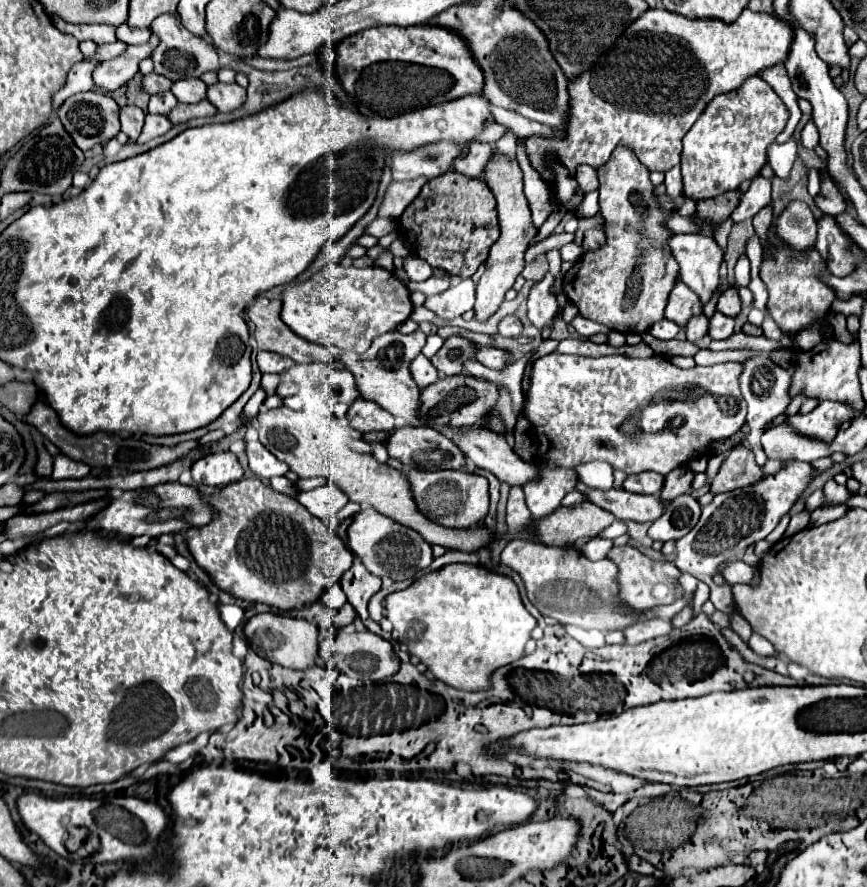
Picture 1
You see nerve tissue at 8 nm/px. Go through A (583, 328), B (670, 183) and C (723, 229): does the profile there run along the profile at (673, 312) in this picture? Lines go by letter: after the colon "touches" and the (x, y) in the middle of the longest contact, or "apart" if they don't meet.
A: apart
B: apart
C: apart

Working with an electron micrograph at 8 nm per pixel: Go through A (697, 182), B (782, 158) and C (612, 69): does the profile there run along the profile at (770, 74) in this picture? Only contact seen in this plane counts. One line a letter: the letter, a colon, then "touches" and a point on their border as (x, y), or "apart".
A: touches (780, 99)
B: touches (785, 141)
C: touches (768, 67)

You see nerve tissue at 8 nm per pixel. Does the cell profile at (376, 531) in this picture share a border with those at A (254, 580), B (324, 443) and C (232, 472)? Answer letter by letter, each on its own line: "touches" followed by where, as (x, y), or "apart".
A: touches (349, 550)
B: touches (399, 522)
C: apart

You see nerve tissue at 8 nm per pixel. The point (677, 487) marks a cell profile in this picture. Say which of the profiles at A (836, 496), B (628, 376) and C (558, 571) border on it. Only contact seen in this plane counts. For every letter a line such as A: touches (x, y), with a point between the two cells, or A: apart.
A: apart
B: touches (675, 469)
C: apart

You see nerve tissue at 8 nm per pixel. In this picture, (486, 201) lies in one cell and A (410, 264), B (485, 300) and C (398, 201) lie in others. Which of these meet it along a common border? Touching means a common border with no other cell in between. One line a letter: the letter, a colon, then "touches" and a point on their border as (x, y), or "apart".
A: touches (423, 259)
B: touches (497, 217)
C: touches (411, 201)

